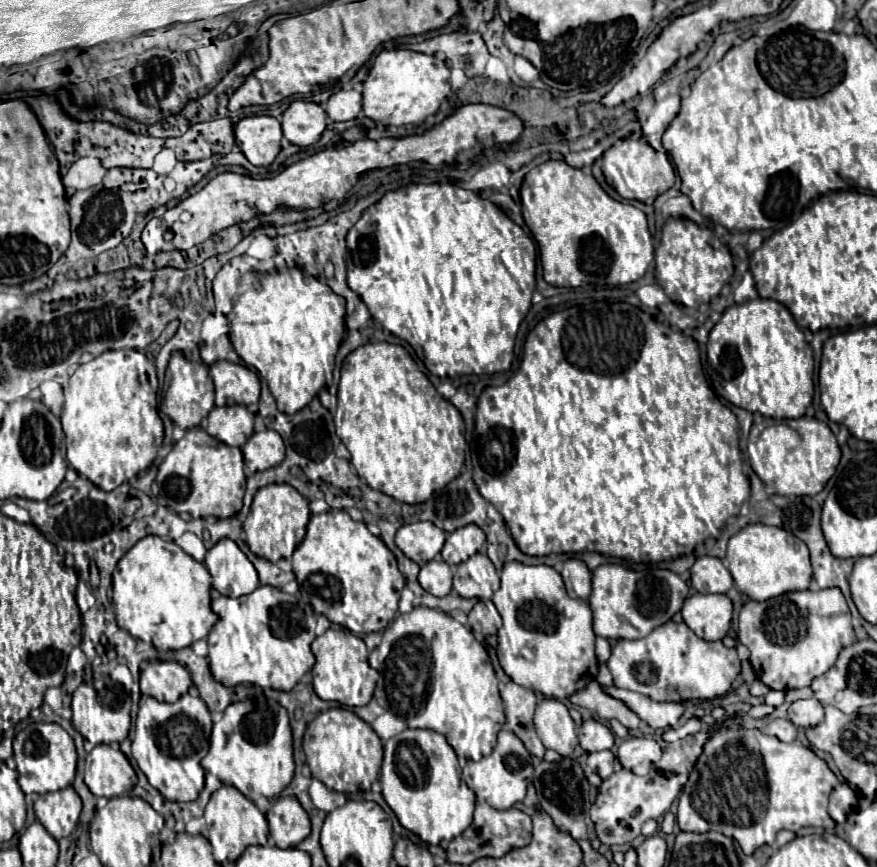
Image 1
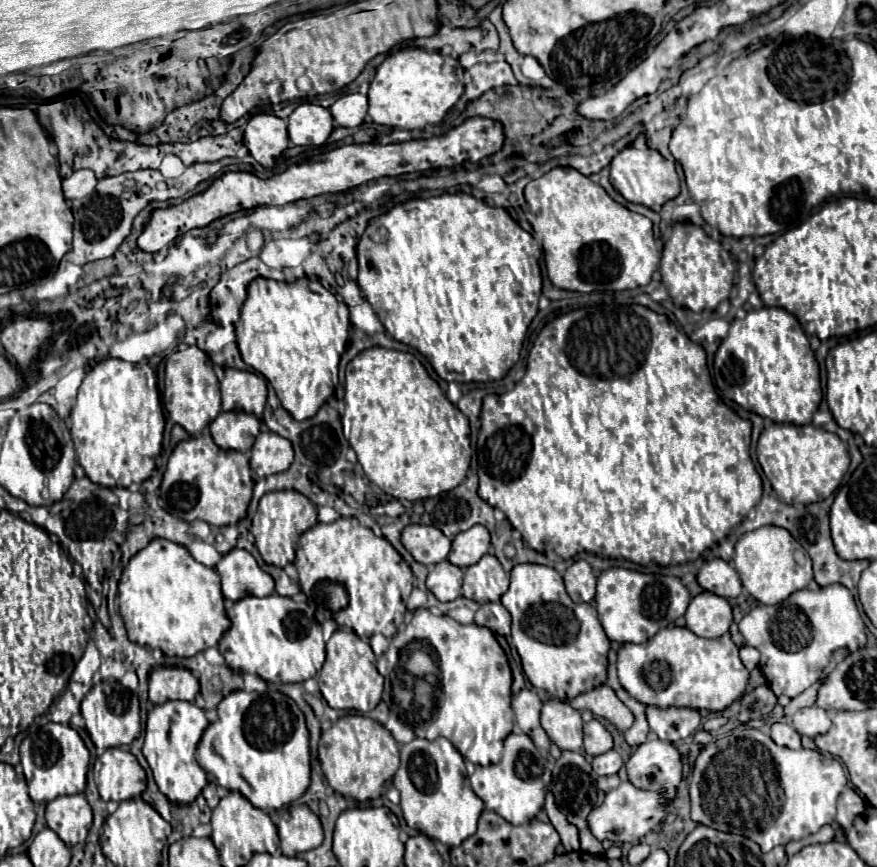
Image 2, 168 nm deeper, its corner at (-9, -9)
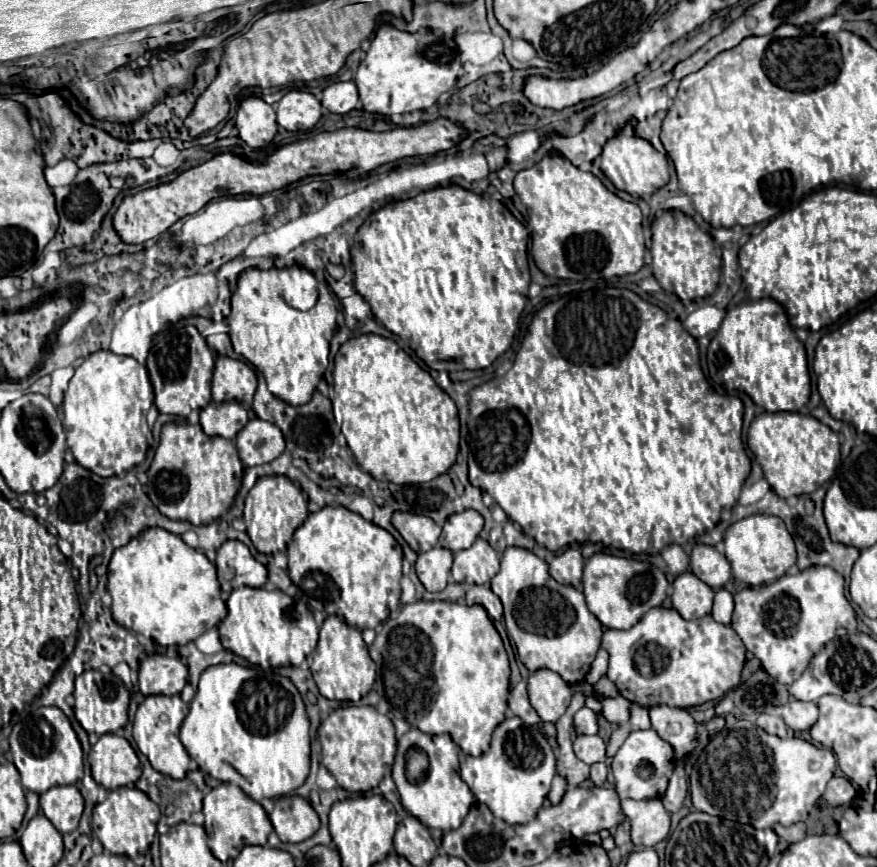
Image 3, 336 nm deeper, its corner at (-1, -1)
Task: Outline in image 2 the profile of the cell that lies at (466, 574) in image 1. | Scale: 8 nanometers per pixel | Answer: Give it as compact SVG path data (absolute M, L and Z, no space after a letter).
M484 555L478 563L464 569L462 595L478 603L500 601L509 587L509 574L494 555Z

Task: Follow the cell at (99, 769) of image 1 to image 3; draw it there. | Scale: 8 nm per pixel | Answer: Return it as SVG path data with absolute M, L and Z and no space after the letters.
M112 733L102 735L88 753L88 759L94 781L108 791L134 785L140 777L138 755L124 737Z

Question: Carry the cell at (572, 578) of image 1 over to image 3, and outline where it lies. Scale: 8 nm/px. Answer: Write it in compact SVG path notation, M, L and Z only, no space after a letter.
M566 549L550 563L550 575L562 585L572 585L578 589L582 583L582 567L582 553L578 549Z

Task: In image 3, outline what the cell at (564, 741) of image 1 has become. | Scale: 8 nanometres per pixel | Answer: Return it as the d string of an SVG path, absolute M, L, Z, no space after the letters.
M536 671L528 679L530 705L536 709L542 721L556 723L568 709L572 691L570 685L554 671Z

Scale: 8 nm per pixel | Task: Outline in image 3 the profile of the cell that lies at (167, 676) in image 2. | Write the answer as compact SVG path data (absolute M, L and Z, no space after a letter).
M150 655L140 663L138 687L142 695L178 695L188 683L188 667L178 657Z

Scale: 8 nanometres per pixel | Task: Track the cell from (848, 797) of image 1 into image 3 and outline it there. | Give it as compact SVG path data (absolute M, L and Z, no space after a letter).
M832 777L826 791L824 791L824 799L828 801L830 807L846 805L854 799L854 795L856 795L856 789L844 777Z

